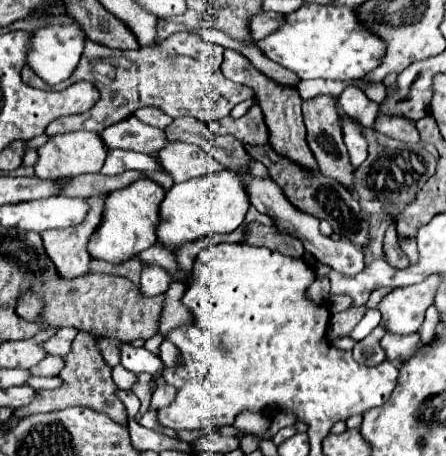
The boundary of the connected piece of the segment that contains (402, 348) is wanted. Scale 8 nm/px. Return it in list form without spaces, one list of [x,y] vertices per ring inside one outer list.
[[[386,333],[380,339],[380,345],[382,345],[388,361],[404,363],[408,357],[418,353],[418,341],[420,341],[418,333],[412,333],[412,335],[392,335],[392,333]]]

